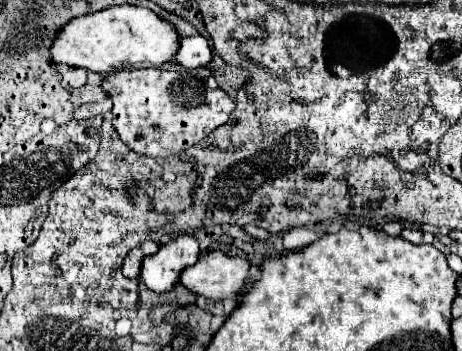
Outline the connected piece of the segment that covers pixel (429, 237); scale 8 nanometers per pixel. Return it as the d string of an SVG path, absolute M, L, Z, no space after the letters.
M405 228L401 232L401 236L413 244L431 244L433 242L433 234L431 232L425 232L425 230L419 230L419 228Z

